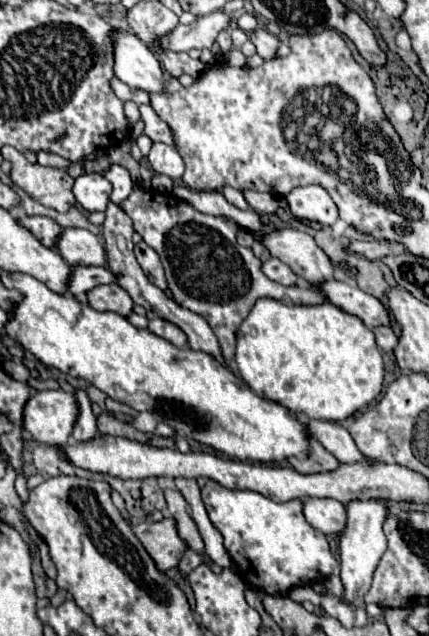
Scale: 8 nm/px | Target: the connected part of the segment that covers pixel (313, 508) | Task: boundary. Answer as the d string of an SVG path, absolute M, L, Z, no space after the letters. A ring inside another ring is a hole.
M306 498L302 500L306 522L324 532L324 534L340 534L346 528L346 510L338 500L332 498Z

